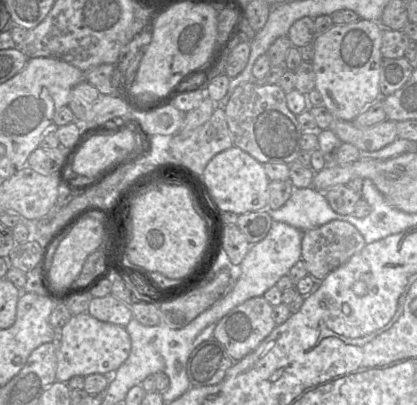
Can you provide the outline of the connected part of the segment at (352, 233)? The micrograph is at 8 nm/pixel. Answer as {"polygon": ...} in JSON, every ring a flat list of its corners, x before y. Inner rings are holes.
{"polygon":[[333,220,304,231,302,257,309,275,323,280,365,246,359,230,351,223]]}

